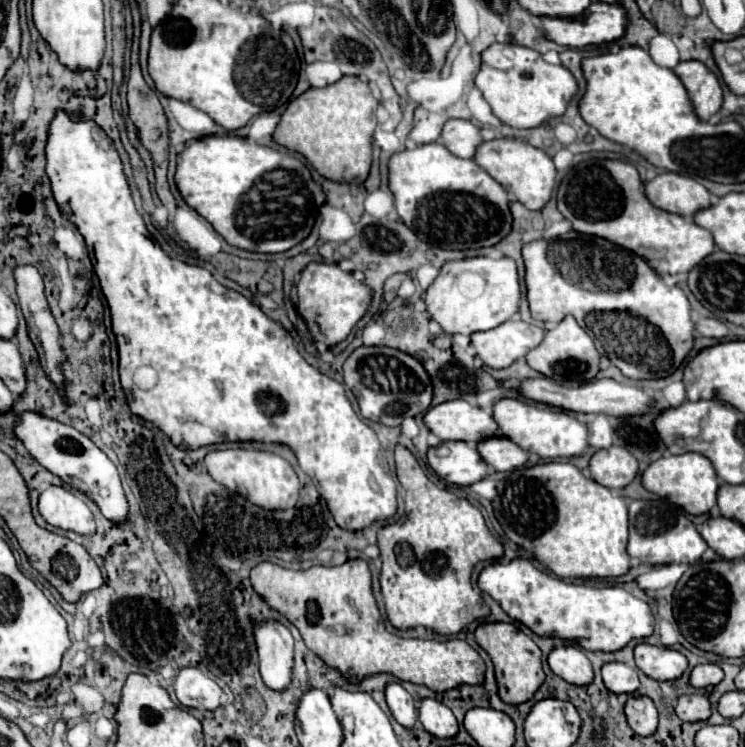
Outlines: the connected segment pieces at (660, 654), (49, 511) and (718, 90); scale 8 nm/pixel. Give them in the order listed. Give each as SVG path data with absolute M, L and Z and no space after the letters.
M644 642L636 644L634 658L636 666L654 680L676 680L688 668L688 660L684 654Z
M48 486L38 500L42 518L62 530L70 530L82 536L94 534L96 524L90 508L62 486Z
M688 60L680 62L674 68L674 74L682 80L688 90L688 96L694 104L696 114L702 120L708 120L722 106L722 86L714 72L710 72L702 62Z

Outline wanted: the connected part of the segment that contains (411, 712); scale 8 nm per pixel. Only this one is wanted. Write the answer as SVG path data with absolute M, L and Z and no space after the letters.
M388 682L386 684L386 702L396 718L398 724L406 728L416 726L416 710L414 710L414 700L412 696L398 684L398 682Z

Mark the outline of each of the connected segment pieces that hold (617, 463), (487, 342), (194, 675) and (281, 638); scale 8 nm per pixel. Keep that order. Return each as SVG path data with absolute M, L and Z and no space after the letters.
M610 446L606 450L598 450L590 460L590 472L592 478L606 486L620 490L638 474L638 460L622 446Z
M506 320L492 330L474 332L472 346L486 366L506 368L538 346L544 334L546 330L536 324L528 324L524 320Z
M182 668L174 680L174 692L182 706L214 710L222 704L222 688L198 668Z
M254 622L254 640L260 656L260 674L268 688L284 690L292 678L294 640L290 630L278 622Z

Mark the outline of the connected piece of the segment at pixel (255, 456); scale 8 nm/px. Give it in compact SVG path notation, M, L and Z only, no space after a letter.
M228 448L228 450L212 450L206 454L204 464L210 472L210 476L224 484L228 490L242 494L246 500L260 508L268 510L284 510L292 508L298 500L298 476L290 462L286 462L282 456L262 450L242 450L242 448Z

